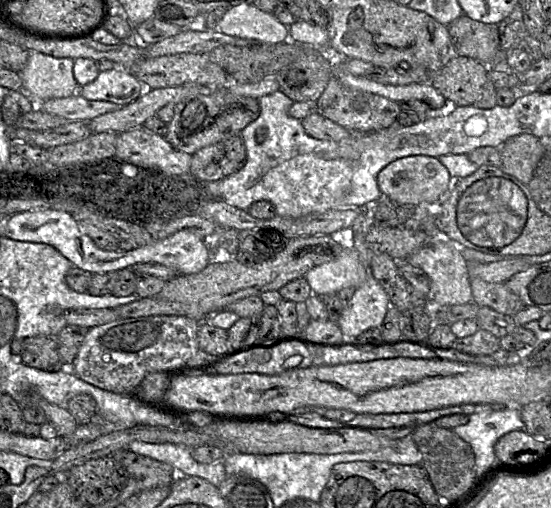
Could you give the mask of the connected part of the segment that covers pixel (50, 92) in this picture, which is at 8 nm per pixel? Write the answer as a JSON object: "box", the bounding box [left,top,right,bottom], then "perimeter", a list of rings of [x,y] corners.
{"box":[20,50,78,103],"perimeter":[[[29,50],[26,66],[20,72],[23,90],[36,103],[72,96],[78,88],[73,74],[74,59],[57,58]]]}

